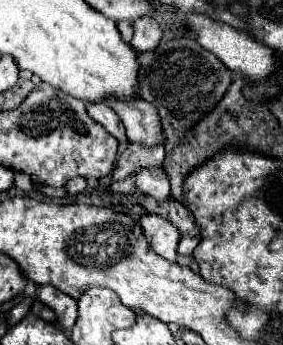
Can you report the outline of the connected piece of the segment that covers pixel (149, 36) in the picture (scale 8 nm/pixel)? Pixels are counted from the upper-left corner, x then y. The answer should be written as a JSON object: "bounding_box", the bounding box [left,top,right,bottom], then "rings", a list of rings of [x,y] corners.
{"bounding_box":[130,17,162,51],"rings":[[[140,17],[134,21],[134,37],[130,45],[136,51],[150,51],[160,45],[162,39],[162,29],[152,17]]]}

